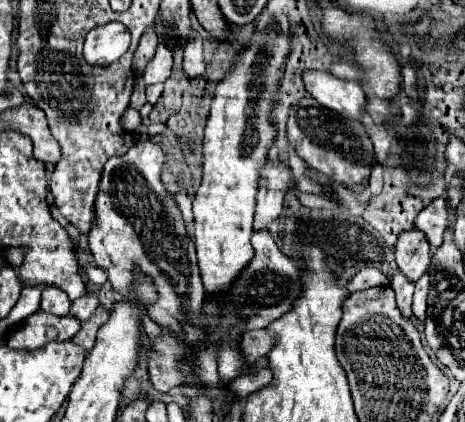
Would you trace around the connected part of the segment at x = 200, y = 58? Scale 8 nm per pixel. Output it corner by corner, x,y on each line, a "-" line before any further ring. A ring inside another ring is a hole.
192,29
192,37
184,49
184,71
188,77
200,77
204,75
206,63
204,63
204,47
202,37

